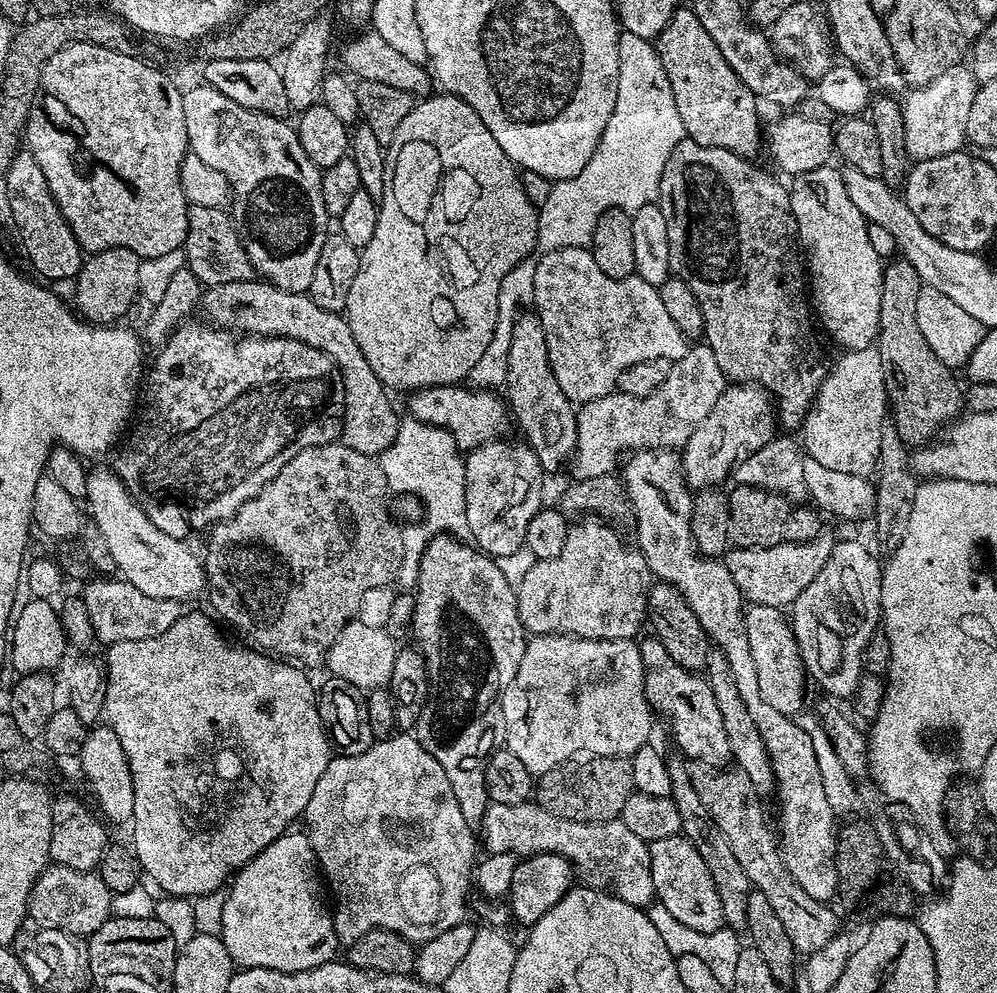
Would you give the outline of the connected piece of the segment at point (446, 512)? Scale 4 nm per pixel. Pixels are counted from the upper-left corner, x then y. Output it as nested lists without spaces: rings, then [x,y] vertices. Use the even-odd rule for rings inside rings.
[[[411,416],[405,417],[398,428],[394,442],[381,452],[380,469],[389,491],[397,495],[413,495],[420,499],[424,522],[403,531],[403,564],[399,568],[397,585],[404,590],[415,589],[421,556],[433,536],[445,534],[465,539],[469,534],[466,519],[466,476],[461,449],[454,438],[442,427],[422,423]],[[427,522],[427,524],[424,524]]]

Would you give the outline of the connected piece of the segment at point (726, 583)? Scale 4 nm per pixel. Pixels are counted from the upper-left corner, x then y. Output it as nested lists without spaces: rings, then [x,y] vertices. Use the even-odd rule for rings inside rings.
[[[642,448],[623,461],[622,473],[623,495],[627,503],[632,503],[632,516],[636,519],[635,547],[646,558],[648,571],[657,581],[674,586],[686,598],[690,610],[694,610],[698,622],[702,622],[702,630],[706,630],[709,641],[724,653],[726,662],[730,662],[730,671],[734,674],[734,682],[738,690],[742,690],[742,702],[746,702],[746,710],[750,710],[750,718],[754,718],[754,726],[758,726],[758,734],[762,734],[762,742],[766,742],[766,750],[772,759],[775,772],[776,799],[780,806],[780,830],[778,828],[778,844],[784,864],[795,882],[808,895],[820,902],[829,903],[837,895],[837,838],[834,817],[836,811],[829,804],[820,776],[820,768],[815,760],[814,746],[811,738],[798,725],[791,715],[784,715],[774,710],[769,702],[762,698],[758,686],[758,674],[755,673],[753,655],[750,654],[750,643],[747,637],[745,613],[746,601],[738,590],[738,582],[730,578],[730,570],[723,559],[703,556],[696,549],[696,540],[690,530],[692,517],[693,489],[689,488],[684,477],[684,461],[679,451],[670,448]]]

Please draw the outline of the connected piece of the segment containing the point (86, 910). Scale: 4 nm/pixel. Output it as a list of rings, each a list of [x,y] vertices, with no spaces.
[[[52,862],[34,882],[28,899],[27,919],[32,920],[37,928],[49,928],[87,938],[110,920],[113,915],[113,895],[106,882],[102,882],[99,871],[83,872]]]

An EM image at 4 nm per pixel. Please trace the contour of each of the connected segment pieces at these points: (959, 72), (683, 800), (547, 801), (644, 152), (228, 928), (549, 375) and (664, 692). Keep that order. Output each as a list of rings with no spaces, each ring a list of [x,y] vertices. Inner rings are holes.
[[[957,66],[946,74],[934,78],[934,82],[913,87],[903,97],[906,150],[913,161],[932,159],[935,156],[959,152],[966,144],[966,122],[970,122],[970,106],[974,103],[978,83],[971,67]]]
[[[669,755],[667,761],[672,783],[671,798],[678,806],[678,814],[682,818],[682,835],[694,845],[698,854],[702,854],[702,862],[706,862],[706,870],[710,870],[710,878],[714,878],[714,890],[718,890],[718,902],[722,902],[724,924],[732,930],[747,929],[746,902],[754,890],[753,885],[746,876],[746,870],[742,870],[741,863],[734,858],[727,838],[715,827],[706,806],[698,798],[698,793],[691,784],[689,765],[679,755],[676,756]]]
[[[593,756],[576,758],[542,773],[534,784],[534,800],[535,803],[541,804],[546,810],[550,810],[550,814],[558,818],[570,818],[574,822],[602,822],[619,817],[622,806],[626,806],[626,798],[630,798],[633,790],[634,770],[629,757]]]
[[[621,31],[621,34],[620,34],[620,41],[619,41],[619,42],[618,42],[618,94],[617,94],[617,95],[616,95],[616,101],[615,101],[615,102],[614,102],[614,114],[610,114],[610,122],[606,122],[606,126],[605,126],[605,127],[604,127],[604,130],[605,130],[605,132],[604,132],[604,133],[603,133],[603,134],[602,134],[602,138],[601,138],[601,139],[600,139],[600,144],[599,144],[599,146],[597,146],[597,148],[596,148],[596,155],[595,155],[595,157],[594,157],[594,159],[593,159],[593,160],[591,160],[591,161],[590,161],[590,162],[586,162],[586,166],[582,166],[582,170],[578,170],[578,174],[574,174],[574,178],[566,178],[566,179],[565,179],[565,180],[557,180],[557,181],[555,181],[555,183],[553,183],[553,185],[552,185],[552,189],[551,189],[551,190],[550,190],[550,194],[548,194],[548,195],[547,195],[547,199],[546,199],[546,202],[545,202],[545,204],[544,204],[544,205],[542,205],[542,206],[540,206],[540,207],[539,207],[539,208],[538,208],[538,211],[539,211],[539,214],[540,214],[540,217],[539,217],[539,218],[538,218],[538,238],[537,238],[537,239],[536,239],[536,246],[537,246],[537,249],[539,249],[539,251],[540,251],[540,252],[541,252],[541,253],[545,253],[545,252],[553,252],[553,251],[554,251],[554,250],[558,250],[558,249],[559,249],[559,248],[588,248],[588,247],[589,247],[589,245],[591,245],[591,243],[592,243],[592,239],[593,239],[593,238],[594,238],[594,226],[598,226],[598,217],[599,217],[599,216],[600,216],[600,215],[601,215],[601,214],[603,214],[603,212],[607,212],[607,211],[609,211],[609,210],[616,210],[616,209],[619,209],[619,208],[621,208],[621,209],[623,209],[623,211],[625,211],[625,212],[627,212],[627,213],[629,213],[629,214],[631,214],[631,213],[633,213],[633,212],[636,212],[636,211],[638,211],[638,210],[639,210],[639,208],[641,208],[641,207],[642,207],[642,206],[646,206],[646,205],[647,205],[647,204],[650,204],[650,203],[653,203],[653,201],[655,201],[655,200],[656,200],[656,199],[657,199],[657,197],[659,197],[659,195],[660,195],[660,183],[661,183],[661,182],[662,182],[662,170],[663,170],[663,169],[664,169],[664,167],[665,167],[665,166],[666,166],[666,162],[667,162],[667,161],[668,161],[668,159],[669,159],[669,158],[670,158],[670,154],[674,154],[674,146],[678,146],[678,142],[679,142],[679,141],[680,141],[680,140],[682,140],[682,139],[685,139],[685,136],[686,136],[686,133],[685,133],[685,131],[684,131],[684,129],[683,129],[683,128],[681,128],[681,127],[679,127],[679,126],[676,126],[676,125],[679,125],[679,123],[680,123],[680,119],[679,119],[679,118],[678,118],[678,106],[674,106],[674,90],[670,90],[670,78],[666,78],[666,70],[665,70],[665,69],[664,69],[664,67],[663,67],[663,66],[662,66],[662,62],[661,62],[661,61],[660,61],[660,56],[659,56],[659,55],[658,55],[658,54],[657,54],[657,52],[656,52],[656,45],[655,45],[655,43],[653,43],[653,41],[650,41],[650,40],[647,40],[647,39],[646,39],[646,38],[638,38],[638,34],[630,34],[630,33],[629,33],[629,32],[625,32],[625,31]],[[660,124],[673,124],[673,126],[676,126],[676,127],[673,127],[673,128],[674,128],[674,130],[673,130],[673,132],[672,132],[672,136],[671,136],[671,134],[670,134],[670,133],[668,133],[668,132],[667,132],[667,130],[666,130],[666,129],[664,129],[664,128],[663,128],[663,126],[662,126],[662,125],[660,125]]]
[[[289,830],[274,842],[270,842],[266,850],[262,850],[245,868],[231,877],[230,887],[224,898],[219,937],[240,968],[305,972],[323,964],[333,963],[335,956],[332,955],[335,954],[336,948],[338,949],[338,941],[332,925],[332,912],[326,903],[326,892],[322,887],[322,876],[307,835],[303,831],[296,831]]]
[[[535,314],[517,315],[514,330],[510,334],[510,350],[506,354],[506,378],[503,387],[506,391],[506,403],[510,409],[511,419],[524,431],[523,439],[528,447],[538,454],[538,462],[545,473],[552,474],[571,461],[576,451],[576,413],[572,400],[562,394],[562,386],[558,386],[558,378],[554,378],[554,370],[550,366],[550,358],[546,350],[546,334],[540,325],[540,317]]]
[[[641,639],[639,645],[645,666],[644,693],[648,706],[653,713],[660,715],[661,712],[668,719],[672,736],[681,748],[679,751],[689,761],[700,761],[716,768],[725,767],[732,760],[730,738],[726,738],[726,726],[722,723],[718,702],[714,702],[714,690],[710,690],[707,679],[674,662],[674,658],[666,654],[666,646],[662,646],[660,640]]]

